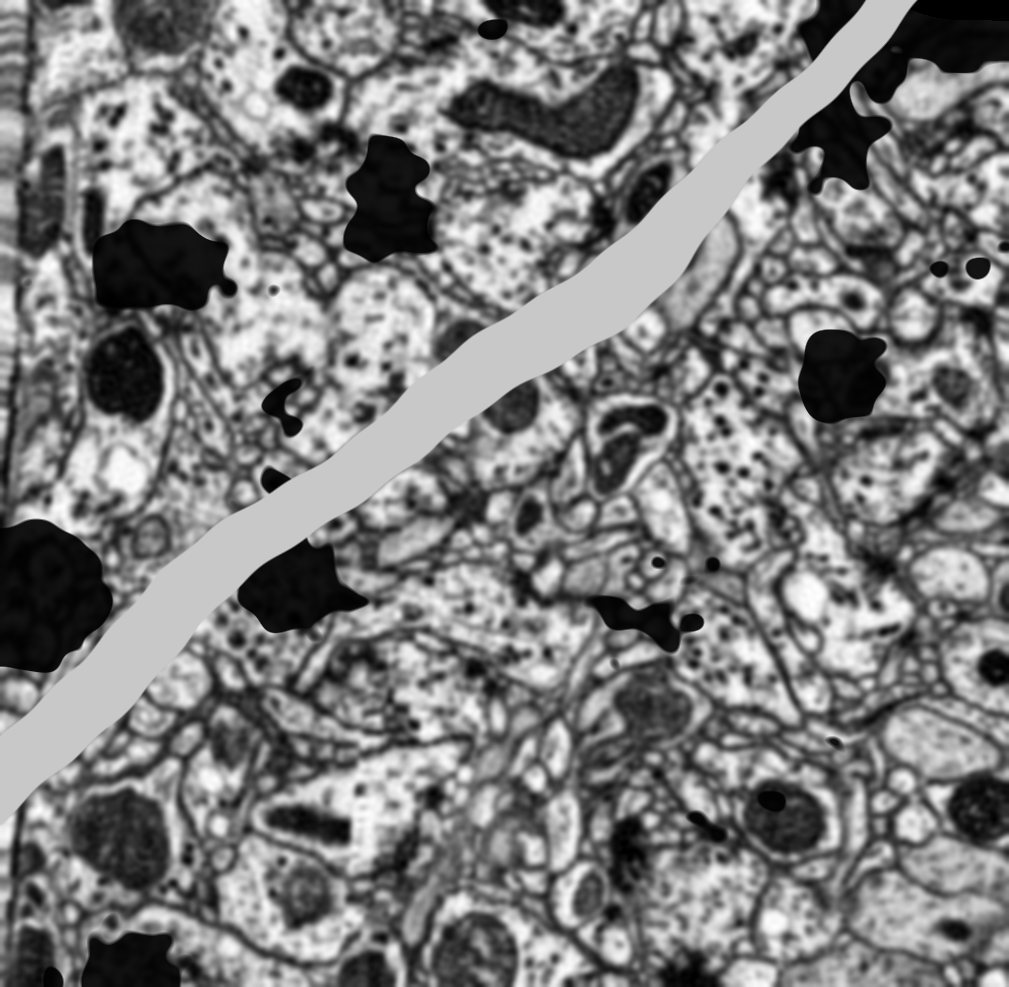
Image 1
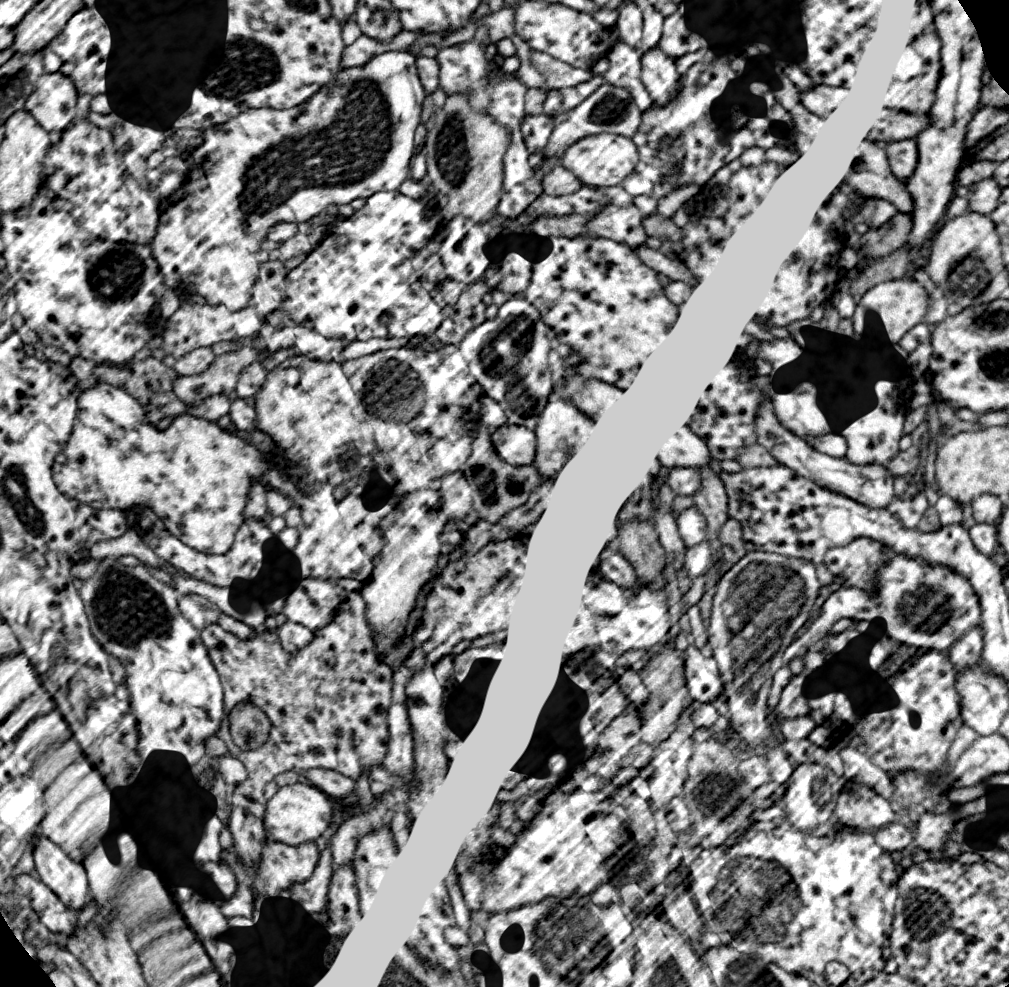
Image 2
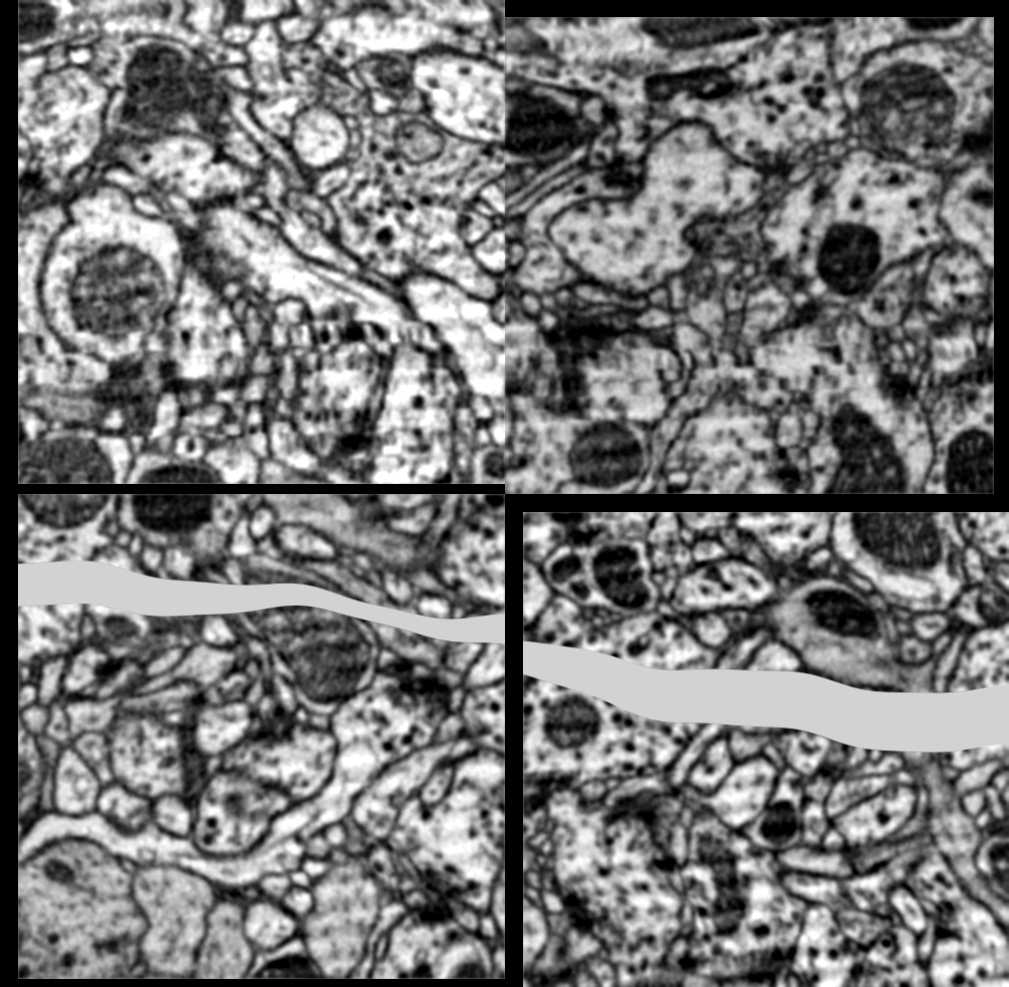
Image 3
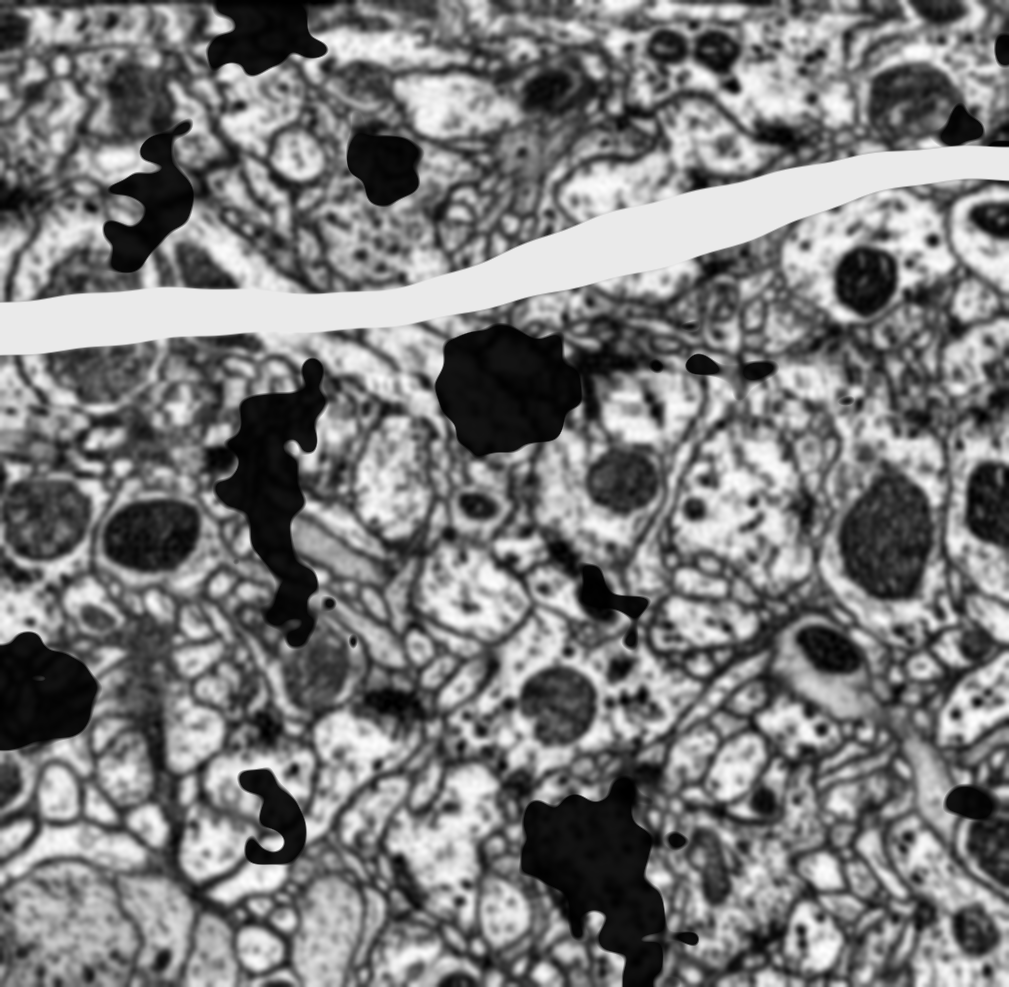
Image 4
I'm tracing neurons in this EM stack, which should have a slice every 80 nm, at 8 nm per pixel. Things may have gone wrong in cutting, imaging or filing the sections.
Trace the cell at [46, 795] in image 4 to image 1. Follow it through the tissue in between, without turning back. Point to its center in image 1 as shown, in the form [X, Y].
[758, 974]

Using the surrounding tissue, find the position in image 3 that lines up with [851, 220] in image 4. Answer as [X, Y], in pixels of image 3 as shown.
[835, 193]

